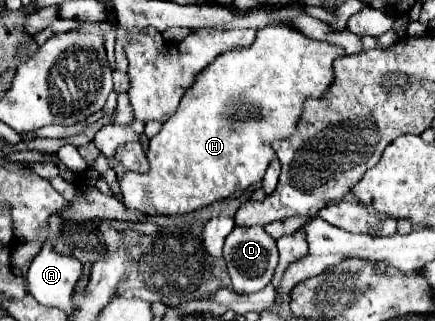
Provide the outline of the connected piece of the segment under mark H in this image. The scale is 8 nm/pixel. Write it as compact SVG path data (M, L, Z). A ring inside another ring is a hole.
M270 24L256 32L256 40L250 48L238 48L218 56L196 76L192 88L184 92L176 114L164 122L162 130L150 139L146 154L150 170L144 174L124 174L120 182L124 204L150 216L184 214L204 208L216 200L224 200L230 194L260 182L268 164L276 158L272 142L280 140L280 136L282 140L292 136L302 116L304 102L328 92L334 82L332 62L344 54L344 48L312 40L288 24Z

